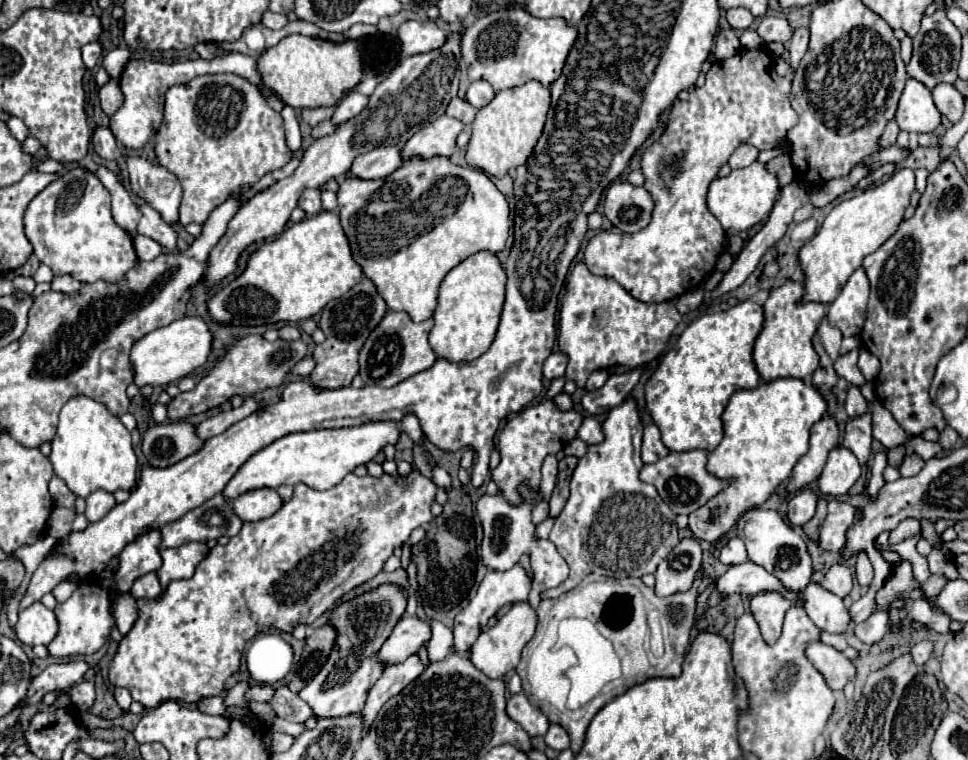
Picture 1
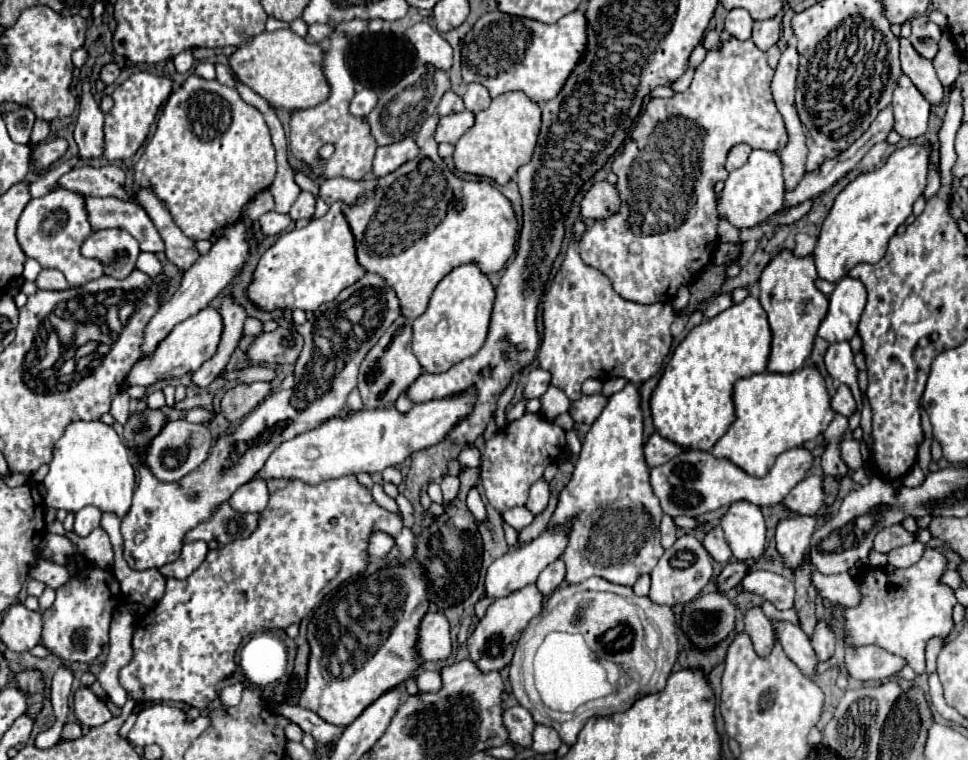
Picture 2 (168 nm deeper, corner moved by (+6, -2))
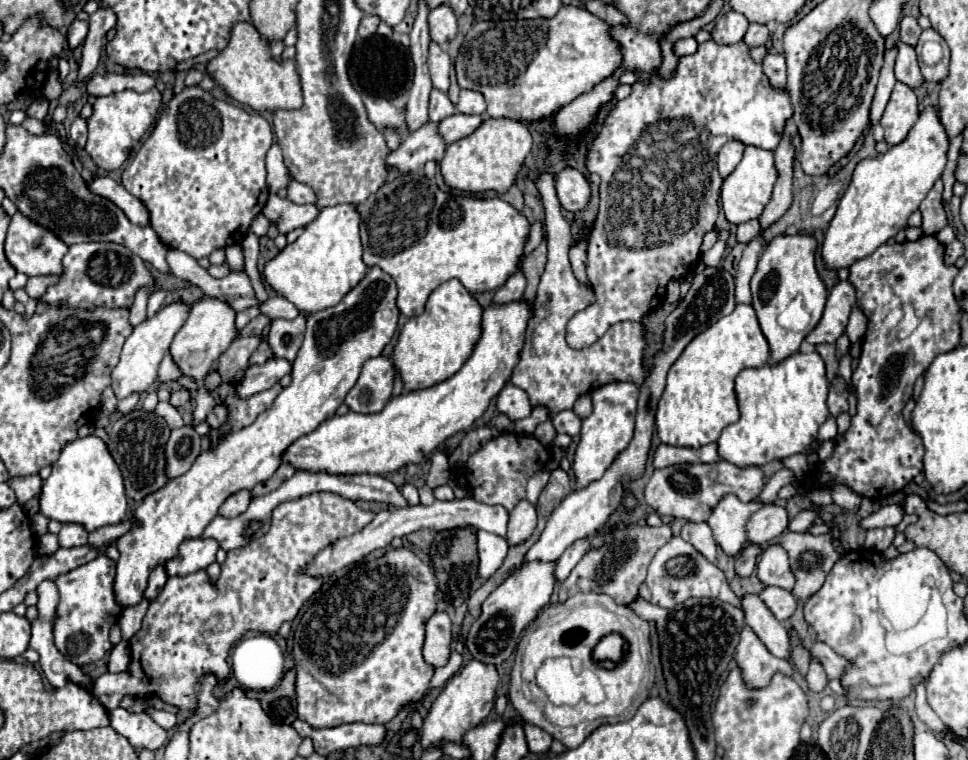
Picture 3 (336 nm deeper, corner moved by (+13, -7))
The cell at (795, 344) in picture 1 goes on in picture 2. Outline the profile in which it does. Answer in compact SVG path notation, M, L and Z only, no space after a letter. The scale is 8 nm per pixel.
M781 251L761 273L759 301L771 325L771 353L767 361L769 373L795 373L805 367L811 355L819 323L823 321L829 305L827 297L815 287L815 279L817 271L811 255L799 259L791 251Z

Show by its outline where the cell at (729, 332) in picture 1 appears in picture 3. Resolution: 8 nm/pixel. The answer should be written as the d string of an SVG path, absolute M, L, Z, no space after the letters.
M736 304L734 312L720 318L708 330L698 334L672 364L666 390L658 402L656 430L664 444L700 448L716 442L720 432L740 418L734 392L734 378L744 368L770 362L768 340L764 338L756 312L750 304Z

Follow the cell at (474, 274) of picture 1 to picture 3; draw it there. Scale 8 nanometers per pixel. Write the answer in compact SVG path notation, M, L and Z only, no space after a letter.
M448 280L442 286L438 286L430 294L424 314L410 318L402 326L398 342L392 352L392 364L400 372L404 390L414 392L430 388L456 374L468 360L472 348L480 338L480 320L482 320L480 304L458 280Z

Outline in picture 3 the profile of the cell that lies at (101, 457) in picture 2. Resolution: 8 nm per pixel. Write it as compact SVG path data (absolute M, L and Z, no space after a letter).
M98 436L76 438L62 450L58 462L52 466L50 478L42 484L40 512L60 524L80 524L86 532L126 520L128 502L124 494L124 480L106 444Z

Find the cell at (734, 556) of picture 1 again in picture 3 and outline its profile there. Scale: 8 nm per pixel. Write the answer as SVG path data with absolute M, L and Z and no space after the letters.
M686 522L680 530L680 536L690 542L702 556L706 556L710 562L716 560L716 540L708 528L706 522Z

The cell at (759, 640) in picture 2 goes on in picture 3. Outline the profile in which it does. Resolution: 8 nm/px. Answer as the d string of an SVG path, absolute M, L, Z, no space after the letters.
M748 626L740 634L740 644L736 648L734 660L748 688L764 688L778 672L786 676L792 674L790 662L772 656Z

